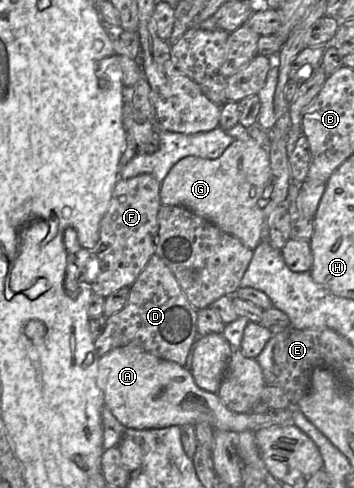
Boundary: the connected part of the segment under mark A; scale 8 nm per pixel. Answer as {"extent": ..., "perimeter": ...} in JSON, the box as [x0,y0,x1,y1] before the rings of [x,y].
{"extent":[97,344,293,432],"perimeter":[[[134,344],[115,348],[99,358],[97,385],[103,392],[105,406],[125,428],[160,429],[206,422],[214,430],[256,432],[275,425],[293,424],[292,408],[267,413],[229,410],[217,393],[197,386],[188,368],[161,359]]]}

